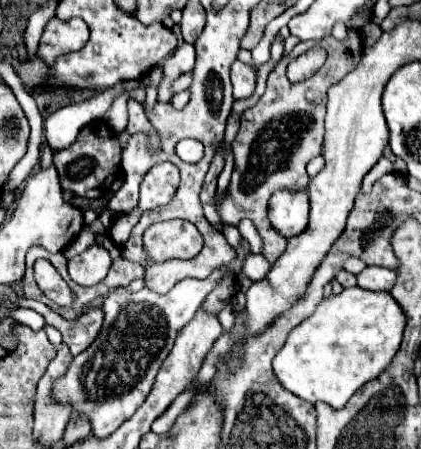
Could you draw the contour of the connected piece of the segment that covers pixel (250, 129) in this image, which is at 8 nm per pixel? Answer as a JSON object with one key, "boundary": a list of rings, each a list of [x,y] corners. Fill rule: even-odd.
{"boundary":[[[361,25],[349,27],[349,37],[345,41],[325,37],[321,41],[303,41],[295,45],[293,51],[285,55],[279,61],[279,65],[269,73],[267,91],[259,99],[259,103],[241,115],[241,127],[233,141],[235,169],[233,169],[231,183],[217,205],[217,211],[223,223],[227,225],[237,225],[243,217],[249,217],[263,239],[263,257],[271,265],[279,259],[279,255],[283,255],[287,247],[287,239],[283,239],[271,227],[267,219],[267,203],[275,191],[281,191],[281,189],[301,191],[307,187],[309,175],[305,171],[305,165],[313,157],[323,153],[323,137],[325,137],[323,119],[325,119],[325,105],[327,105],[327,89],[339,83],[343,75],[353,71],[361,59],[363,43],[359,39],[359,33],[361,33],[359,27]],[[315,45],[321,45],[327,51],[325,65],[313,77],[301,83],[291,83],[285,77],[285,69],[289,61]]]}

